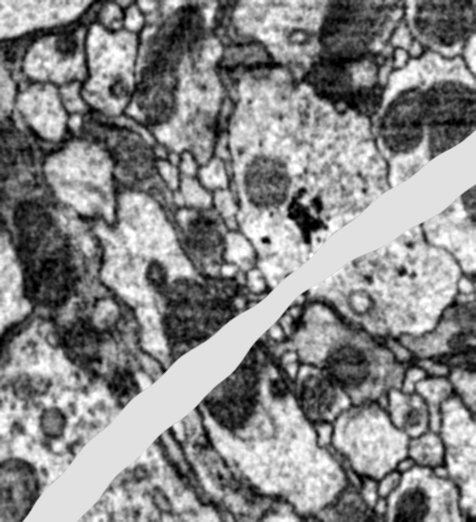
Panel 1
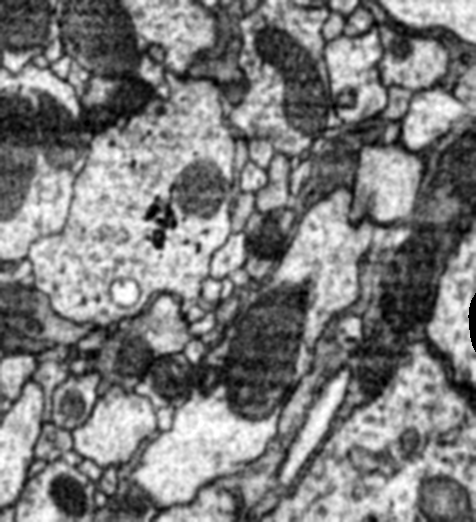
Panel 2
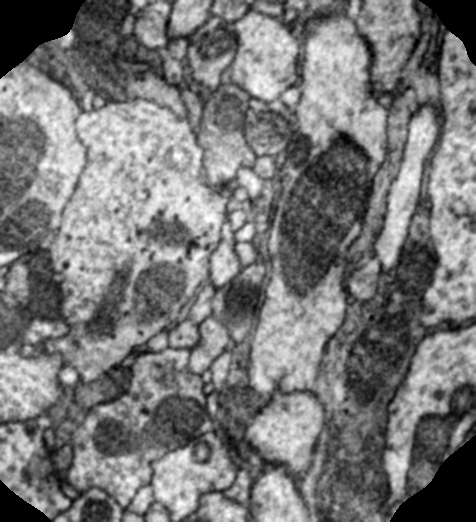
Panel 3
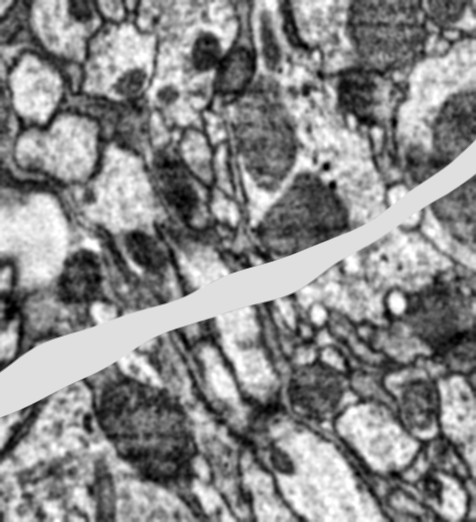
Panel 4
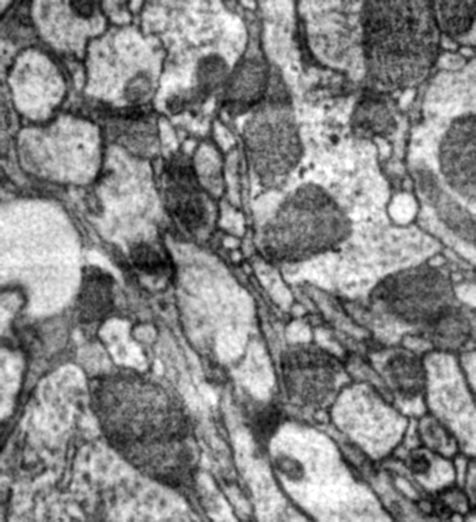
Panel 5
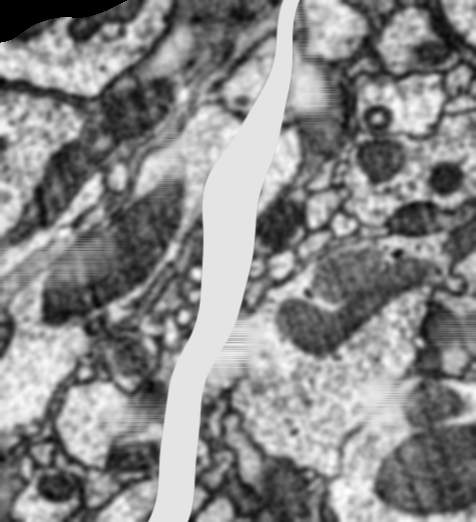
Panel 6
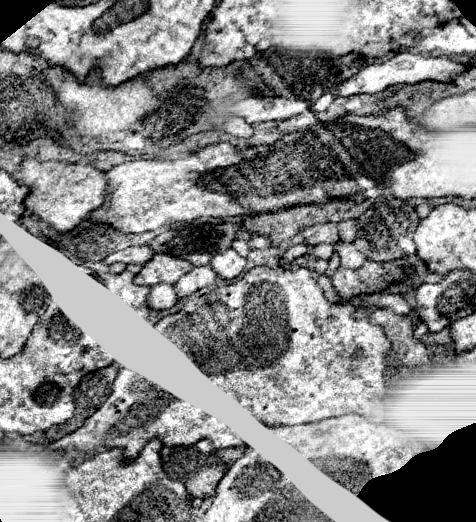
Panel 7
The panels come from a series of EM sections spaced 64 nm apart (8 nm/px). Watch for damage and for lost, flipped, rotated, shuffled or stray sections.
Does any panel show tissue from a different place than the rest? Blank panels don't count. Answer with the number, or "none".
none

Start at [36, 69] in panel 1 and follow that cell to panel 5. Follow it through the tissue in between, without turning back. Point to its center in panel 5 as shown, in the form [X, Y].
[65, 18]

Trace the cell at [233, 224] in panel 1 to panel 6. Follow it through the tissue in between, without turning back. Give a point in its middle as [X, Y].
[312, 242]

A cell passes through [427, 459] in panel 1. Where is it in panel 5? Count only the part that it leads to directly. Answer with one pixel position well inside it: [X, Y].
[431, 435]

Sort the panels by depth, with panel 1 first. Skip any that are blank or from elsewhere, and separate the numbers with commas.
1, 2, 3, 6, 7, 4, 5

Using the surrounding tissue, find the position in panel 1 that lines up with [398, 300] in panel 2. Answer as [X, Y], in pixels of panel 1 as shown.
[61, 282]

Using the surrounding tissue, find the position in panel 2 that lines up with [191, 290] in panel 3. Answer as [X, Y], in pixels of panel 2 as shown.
[225, 208]

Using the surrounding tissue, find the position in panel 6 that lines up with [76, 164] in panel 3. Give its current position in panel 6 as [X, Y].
[359, 432]

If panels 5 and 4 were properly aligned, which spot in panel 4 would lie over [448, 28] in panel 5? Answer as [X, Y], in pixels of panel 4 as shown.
[437, 10]

